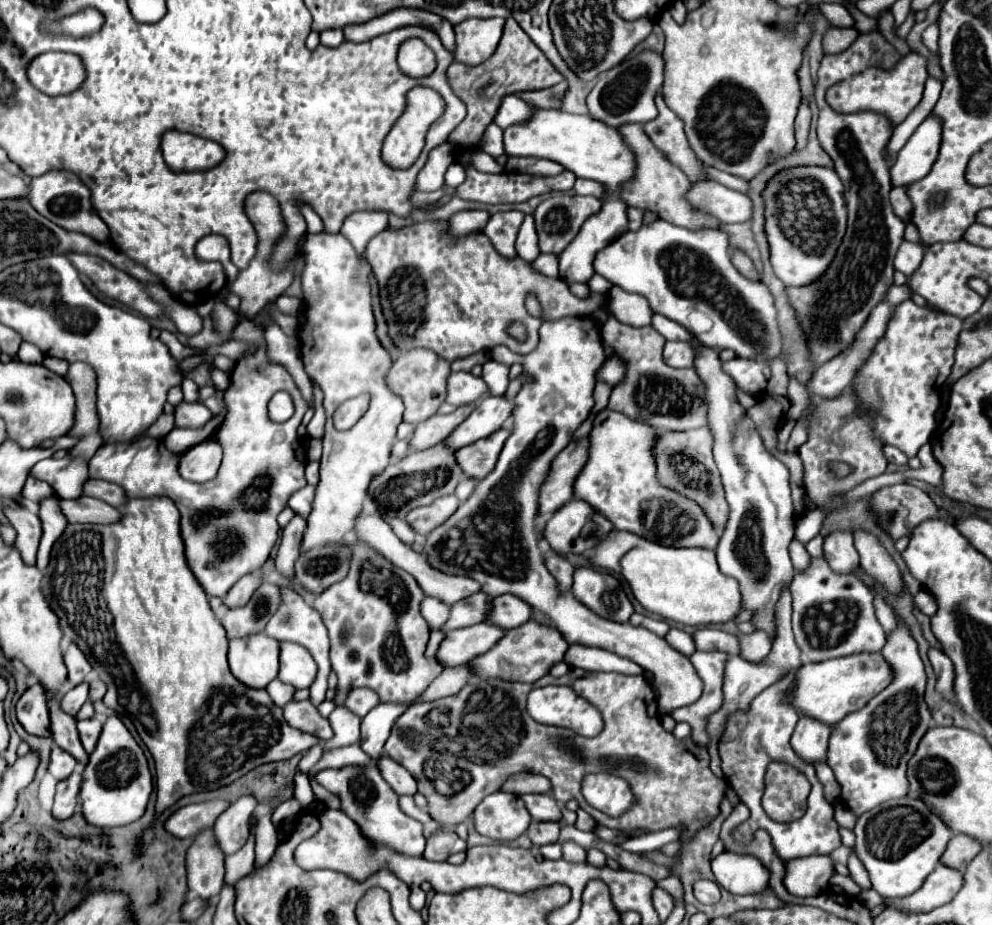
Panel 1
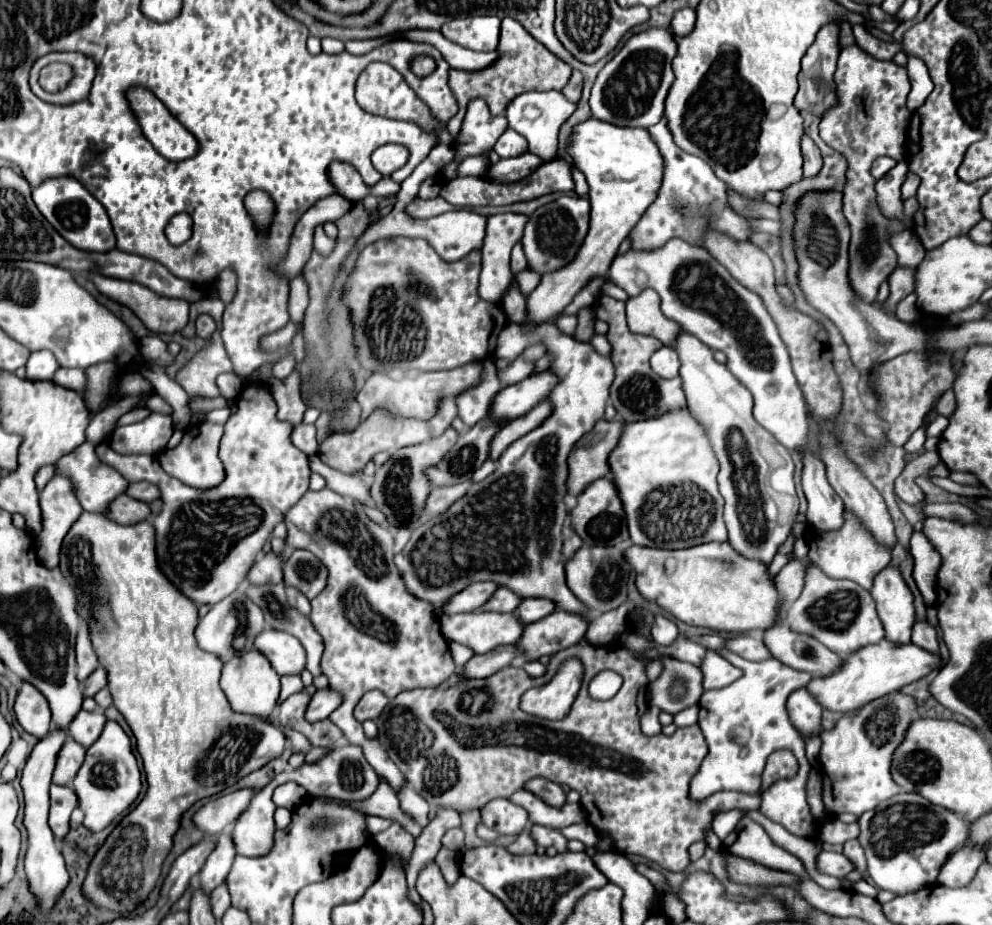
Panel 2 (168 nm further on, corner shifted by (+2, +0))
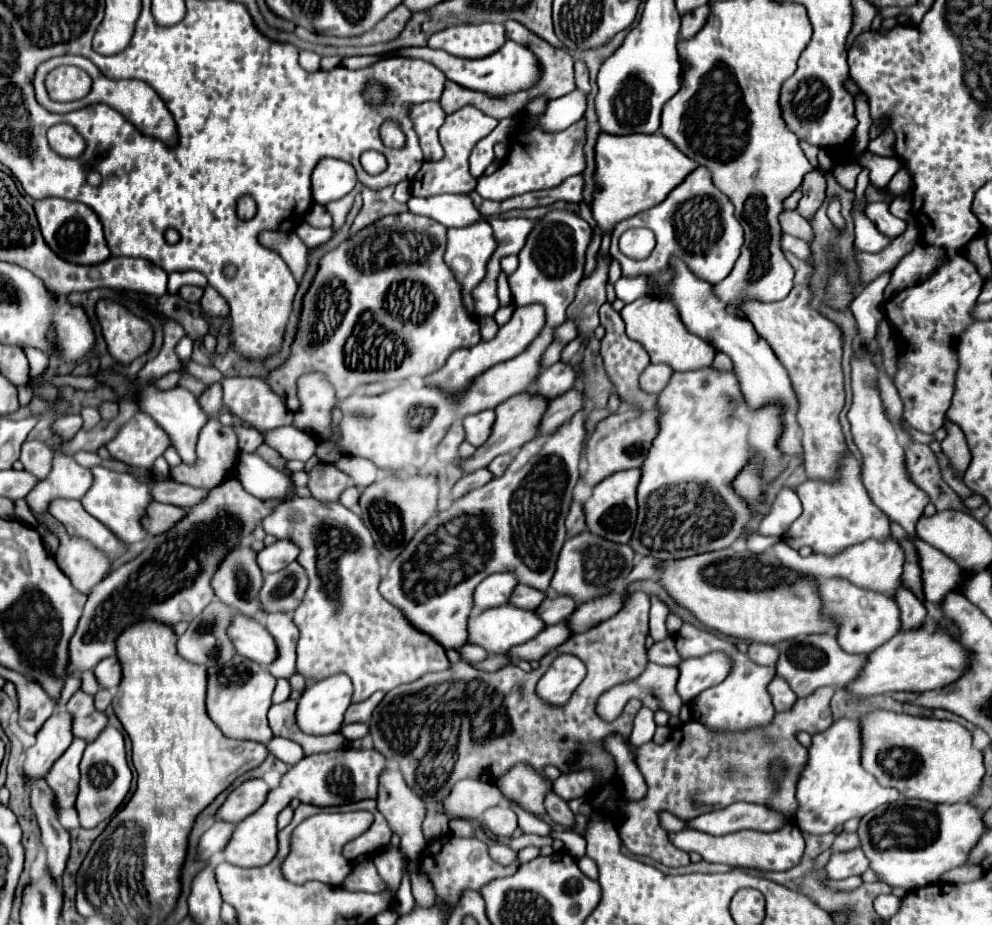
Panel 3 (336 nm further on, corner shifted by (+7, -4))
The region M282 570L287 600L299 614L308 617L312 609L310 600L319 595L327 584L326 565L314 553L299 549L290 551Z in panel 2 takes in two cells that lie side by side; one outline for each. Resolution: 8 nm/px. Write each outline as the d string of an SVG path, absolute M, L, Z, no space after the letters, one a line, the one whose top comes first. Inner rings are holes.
M292 550L284 562L284 586L290 586L312 600L327 584L328 571L314 553L307 550Z
M286 586L286 596L291 606L298 609L299 614L303 614L305 617L308 617L312 607L310 605L310 600L307 599L303 593L300 593L294 587Z

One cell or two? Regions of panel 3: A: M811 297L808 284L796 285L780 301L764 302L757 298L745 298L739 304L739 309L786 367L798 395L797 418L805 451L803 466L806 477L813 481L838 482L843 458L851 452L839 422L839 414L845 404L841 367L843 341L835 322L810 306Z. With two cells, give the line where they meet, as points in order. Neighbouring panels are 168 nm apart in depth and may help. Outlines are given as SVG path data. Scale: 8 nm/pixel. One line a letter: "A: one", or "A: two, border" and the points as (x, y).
A: one

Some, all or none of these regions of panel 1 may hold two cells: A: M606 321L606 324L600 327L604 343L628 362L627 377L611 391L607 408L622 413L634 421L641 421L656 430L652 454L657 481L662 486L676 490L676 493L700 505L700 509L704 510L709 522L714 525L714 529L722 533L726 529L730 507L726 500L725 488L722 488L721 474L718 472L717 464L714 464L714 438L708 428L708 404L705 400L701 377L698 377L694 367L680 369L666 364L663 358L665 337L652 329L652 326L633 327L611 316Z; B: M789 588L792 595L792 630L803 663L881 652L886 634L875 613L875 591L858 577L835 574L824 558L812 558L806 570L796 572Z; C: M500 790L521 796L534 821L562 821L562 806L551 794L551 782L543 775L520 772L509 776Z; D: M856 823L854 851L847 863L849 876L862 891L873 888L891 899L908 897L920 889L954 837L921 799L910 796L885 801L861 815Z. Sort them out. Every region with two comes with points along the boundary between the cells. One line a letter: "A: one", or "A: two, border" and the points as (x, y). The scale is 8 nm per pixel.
A: two, border (707, 426), (698, 426), (686, 430), (656, 430)
B: one
C: two, border (550, 793), (525, 793), (521, 796)
D: two, border (853, 851), (864, 867), (868, 875), (869, 884), (872, 887)

